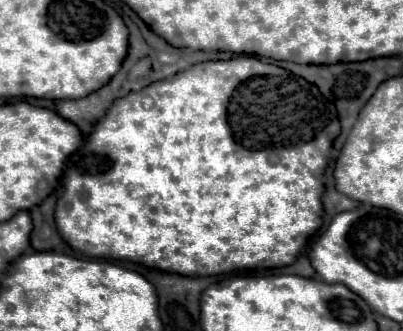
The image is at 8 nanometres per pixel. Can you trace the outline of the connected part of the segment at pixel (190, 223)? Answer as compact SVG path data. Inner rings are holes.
M239 56L219 62L195 64L173 78L165 78L145 86L139 92L129 92L117 98L107 114L97 122L89 140L67 160L63 174L63 194L57 200L55 222L63 240L83 252L85 256L113 258L113 260L133 260L149 268L163 272L183 274L183 276L215 276L235 271L273 269L293 264L307 244L323 224L323 172L327 168L327 158L333 140L339 136L337 108L327 100L319 88L289 70L265 64L253 56Z

